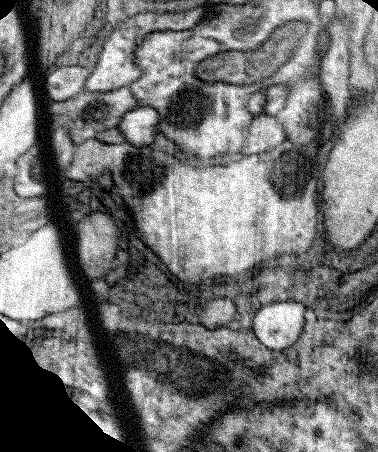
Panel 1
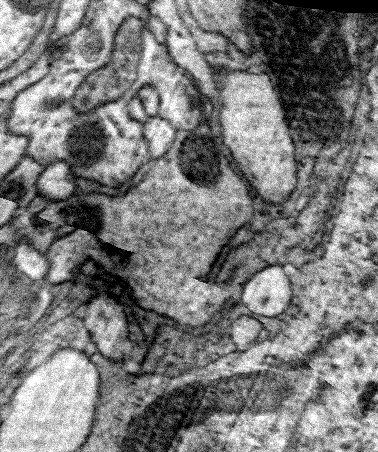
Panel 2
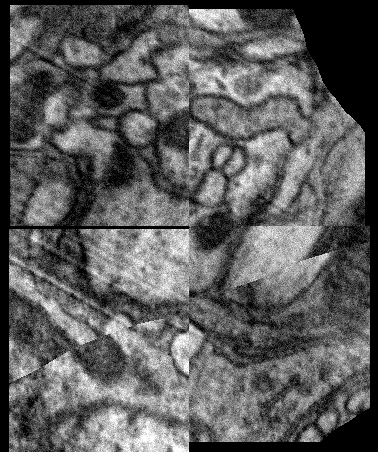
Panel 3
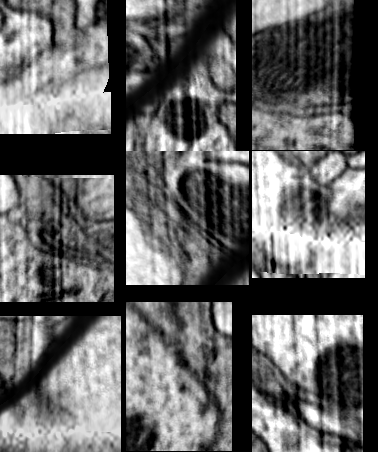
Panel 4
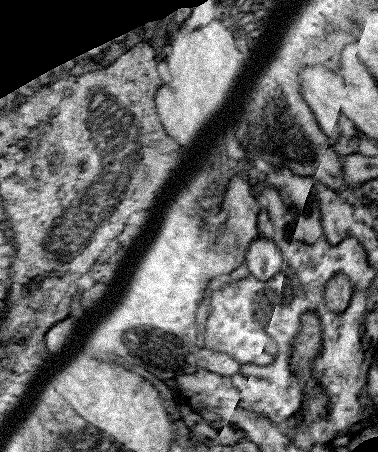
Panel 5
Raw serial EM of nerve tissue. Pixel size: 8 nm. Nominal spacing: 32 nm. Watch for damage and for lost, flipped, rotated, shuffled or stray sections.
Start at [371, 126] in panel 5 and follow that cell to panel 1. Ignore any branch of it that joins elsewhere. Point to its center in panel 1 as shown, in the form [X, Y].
[8, 138]

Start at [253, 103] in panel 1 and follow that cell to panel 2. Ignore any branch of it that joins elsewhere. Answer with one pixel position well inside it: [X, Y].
[137, 107]

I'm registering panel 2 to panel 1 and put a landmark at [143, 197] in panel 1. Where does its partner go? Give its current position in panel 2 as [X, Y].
[126, 263]

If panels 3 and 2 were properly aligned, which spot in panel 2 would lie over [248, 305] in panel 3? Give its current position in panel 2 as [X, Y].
[278, 215]

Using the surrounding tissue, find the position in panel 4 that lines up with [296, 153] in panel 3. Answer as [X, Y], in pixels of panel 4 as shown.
[50, 51]

